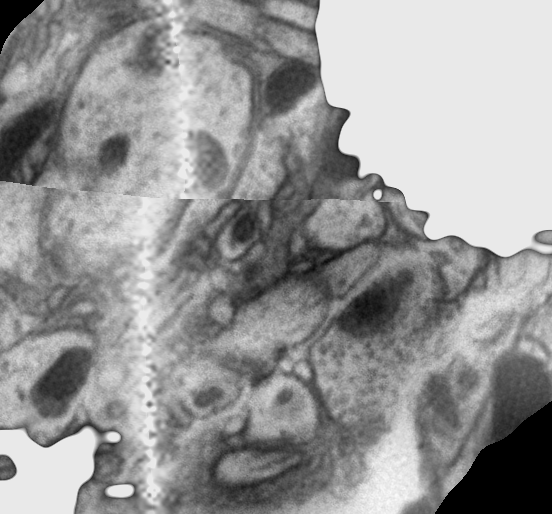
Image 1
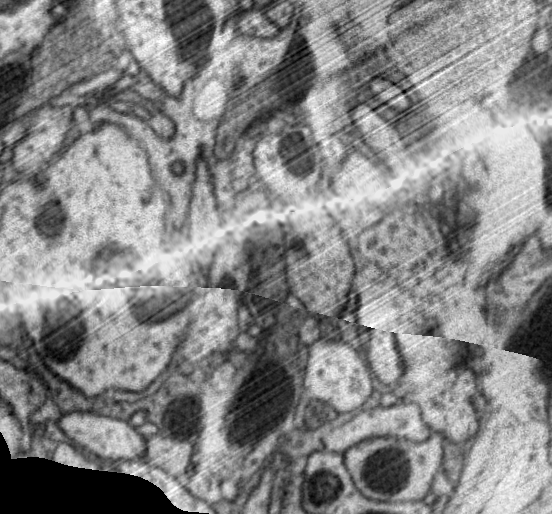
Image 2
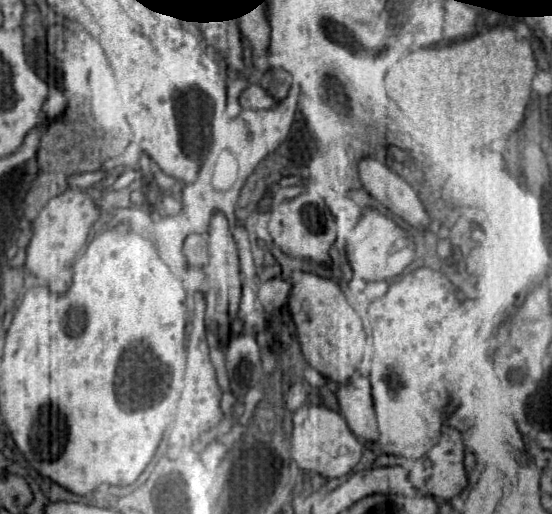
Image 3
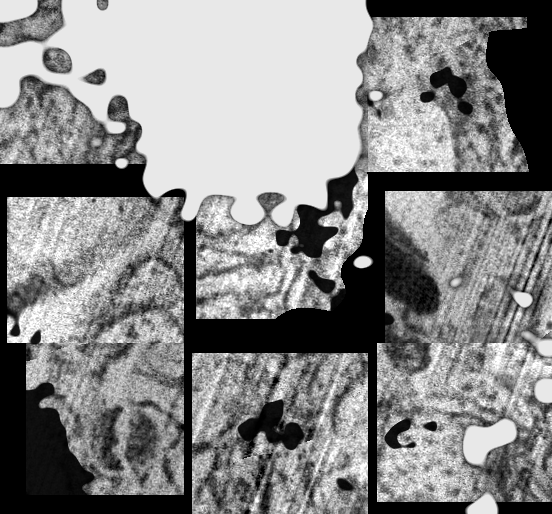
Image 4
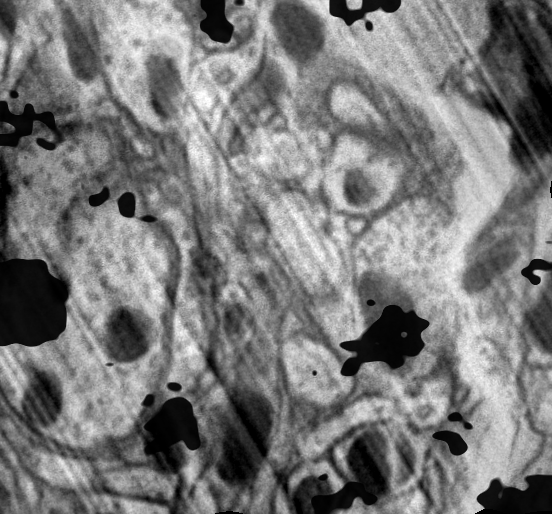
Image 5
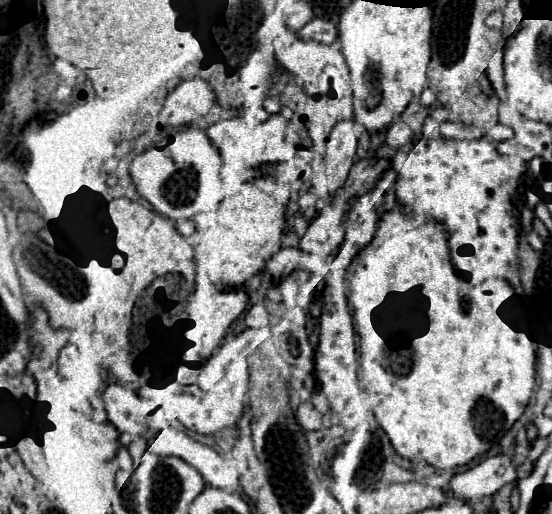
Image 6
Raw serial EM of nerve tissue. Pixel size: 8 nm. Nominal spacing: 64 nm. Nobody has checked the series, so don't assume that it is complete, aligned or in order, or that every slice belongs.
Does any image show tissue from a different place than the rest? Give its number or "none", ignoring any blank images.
none

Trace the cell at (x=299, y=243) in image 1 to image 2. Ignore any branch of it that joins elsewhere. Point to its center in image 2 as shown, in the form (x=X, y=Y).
(x=310, y=333)

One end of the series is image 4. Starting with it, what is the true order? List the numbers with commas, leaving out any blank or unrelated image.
4, 6, 5, 1, 3, 2

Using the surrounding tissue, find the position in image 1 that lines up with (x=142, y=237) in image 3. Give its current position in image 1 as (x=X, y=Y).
(x=80, y=264)

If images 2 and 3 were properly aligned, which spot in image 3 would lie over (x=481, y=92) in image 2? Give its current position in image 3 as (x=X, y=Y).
(x=488, y=141)

